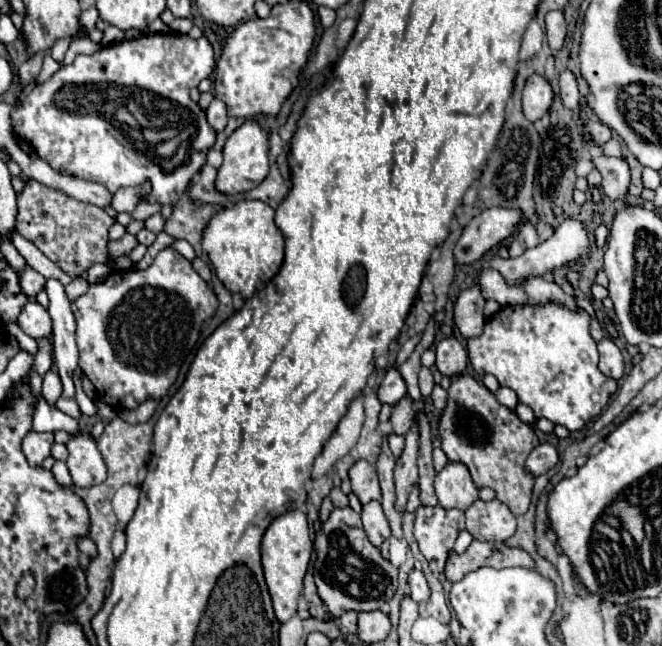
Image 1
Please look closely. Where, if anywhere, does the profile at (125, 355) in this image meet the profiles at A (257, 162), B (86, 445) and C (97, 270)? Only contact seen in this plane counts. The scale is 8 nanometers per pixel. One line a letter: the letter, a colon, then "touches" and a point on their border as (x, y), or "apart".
A: apart
B: apart
C: touches (102, 279)

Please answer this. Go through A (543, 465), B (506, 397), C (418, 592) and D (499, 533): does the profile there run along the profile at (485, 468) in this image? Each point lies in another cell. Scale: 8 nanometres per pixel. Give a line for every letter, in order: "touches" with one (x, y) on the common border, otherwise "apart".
A: touches (525, 461)
B: touches (502, 403)
C: apart
D: touches (507, 507)

